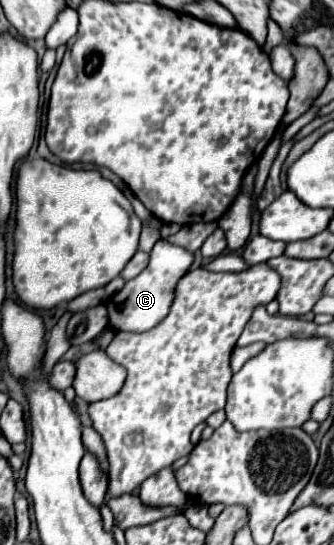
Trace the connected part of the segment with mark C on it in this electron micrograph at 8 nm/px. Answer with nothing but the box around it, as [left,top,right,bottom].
[105,241,193,333]

